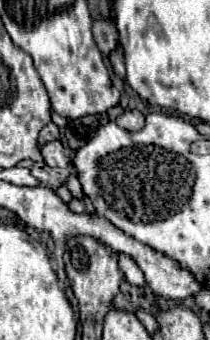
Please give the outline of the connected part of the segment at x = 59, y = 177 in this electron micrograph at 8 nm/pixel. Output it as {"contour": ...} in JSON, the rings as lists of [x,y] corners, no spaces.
{"contour":[[[44,161],[34,163],[30,171],[32,171],[32,175],[34,175],[38,181],[42,181],[42,185],[46,185],[46,187],[50,187],[50,189],[56,189],[56,187],[62,185],[62,183],[66,181],[66,177],[68,177],[68,171],[58,171],[58,169],[54,169],[54,167],[48,167]]]}

